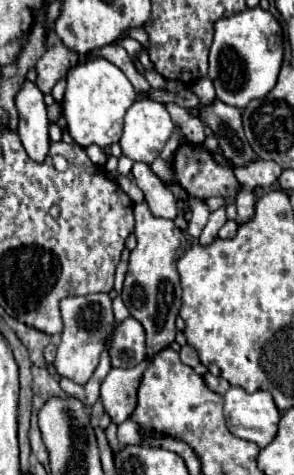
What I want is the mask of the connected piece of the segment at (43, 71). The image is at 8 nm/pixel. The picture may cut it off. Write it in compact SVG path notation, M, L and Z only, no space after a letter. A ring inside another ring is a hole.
M54 43L52 47L46 49L46 53L40 57L40 61L36 63L36 85L42 93L50 93L54 83L58 79L62 79L68 71L68 67L76 65L80 59L84 59L86 55L76 55L74 51L68 51L68 47L64 47L64 43Z

